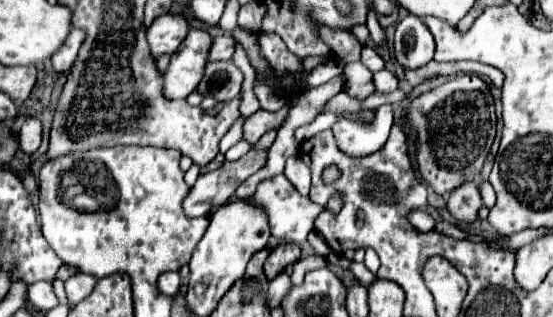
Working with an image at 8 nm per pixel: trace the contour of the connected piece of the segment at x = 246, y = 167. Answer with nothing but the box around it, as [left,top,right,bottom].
[183,149,267,217]

